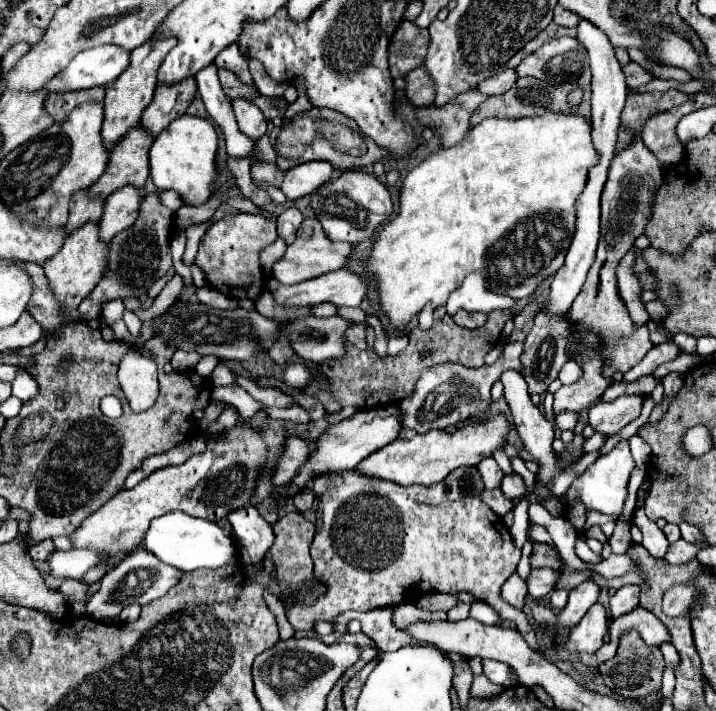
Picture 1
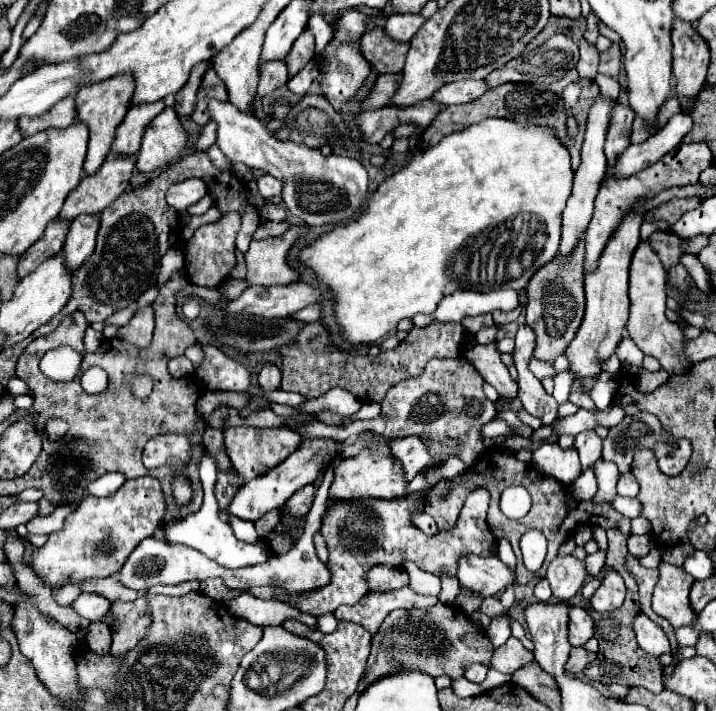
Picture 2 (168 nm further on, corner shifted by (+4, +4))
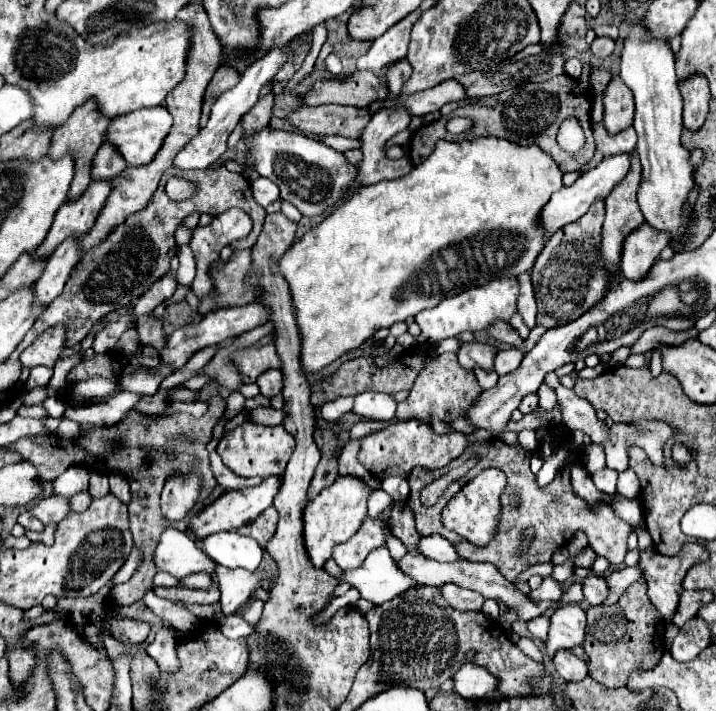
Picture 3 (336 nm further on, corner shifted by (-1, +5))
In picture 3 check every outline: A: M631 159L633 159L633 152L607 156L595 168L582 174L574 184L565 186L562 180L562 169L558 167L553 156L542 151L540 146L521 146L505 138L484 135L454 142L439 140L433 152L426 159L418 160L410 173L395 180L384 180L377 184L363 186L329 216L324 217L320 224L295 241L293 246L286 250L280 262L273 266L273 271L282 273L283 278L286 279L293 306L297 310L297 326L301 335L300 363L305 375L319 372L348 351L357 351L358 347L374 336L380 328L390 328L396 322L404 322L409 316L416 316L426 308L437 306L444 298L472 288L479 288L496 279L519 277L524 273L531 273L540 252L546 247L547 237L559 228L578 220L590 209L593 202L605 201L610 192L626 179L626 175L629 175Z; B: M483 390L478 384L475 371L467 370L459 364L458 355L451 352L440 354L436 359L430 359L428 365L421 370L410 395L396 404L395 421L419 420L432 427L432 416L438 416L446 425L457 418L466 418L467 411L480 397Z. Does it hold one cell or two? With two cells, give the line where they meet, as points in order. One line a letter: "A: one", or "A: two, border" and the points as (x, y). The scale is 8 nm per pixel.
A: two, border (564, 186), (549, 198), (540, 212), (541, 226), (547, 236)
B: one

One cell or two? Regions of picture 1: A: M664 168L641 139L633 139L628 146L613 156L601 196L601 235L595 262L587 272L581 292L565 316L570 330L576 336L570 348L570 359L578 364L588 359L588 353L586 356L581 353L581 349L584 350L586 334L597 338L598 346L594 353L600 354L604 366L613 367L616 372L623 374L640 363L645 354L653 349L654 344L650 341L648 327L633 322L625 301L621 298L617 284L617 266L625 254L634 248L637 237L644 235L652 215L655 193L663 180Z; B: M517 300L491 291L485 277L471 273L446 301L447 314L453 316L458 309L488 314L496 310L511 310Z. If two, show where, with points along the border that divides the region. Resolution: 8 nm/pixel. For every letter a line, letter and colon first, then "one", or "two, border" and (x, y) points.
A: one
B: one

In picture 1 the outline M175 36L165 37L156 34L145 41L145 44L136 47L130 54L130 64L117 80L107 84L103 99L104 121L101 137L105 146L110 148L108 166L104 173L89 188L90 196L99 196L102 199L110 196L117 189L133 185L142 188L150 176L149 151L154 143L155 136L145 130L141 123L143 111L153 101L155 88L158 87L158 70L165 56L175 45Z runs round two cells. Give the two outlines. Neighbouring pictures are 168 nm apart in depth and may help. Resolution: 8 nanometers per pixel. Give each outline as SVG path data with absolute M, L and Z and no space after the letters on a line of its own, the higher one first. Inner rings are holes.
M156 34L145 41L145 44L136 47L130 54L130 64L117 80L107 84L103 99L104 121L101 129L101 137L105 146L112 149L118 144L132 127L140 125L143 111L153 101L155 88L158 87L158 70L161 67L165 56L175 45L175 36L165 37L163 34Z
M141 124L132 127L110 150L106 170L88 187L90 196L105 199L129 184L142 188L150 176L149 151L154 139L155 136Z

